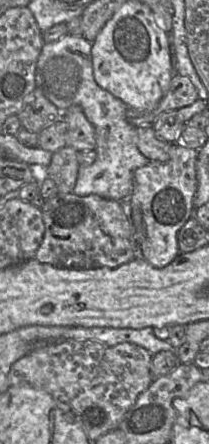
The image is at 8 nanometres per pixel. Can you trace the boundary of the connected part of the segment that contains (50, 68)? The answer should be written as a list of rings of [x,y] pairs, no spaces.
[[[69,34],[45,43],[37,61],[35,83],[60,111],[72,105],[80,106],[94,126],[97,157],[93,164],[79,167],[73,193],[78,196],[96,194],[123,203],[131,198],[135,170],[147,165],[150,160],[138,149],[137,128],[126,120],[128,106],[96,83],[91,48],[92,43],[83,36]]]

